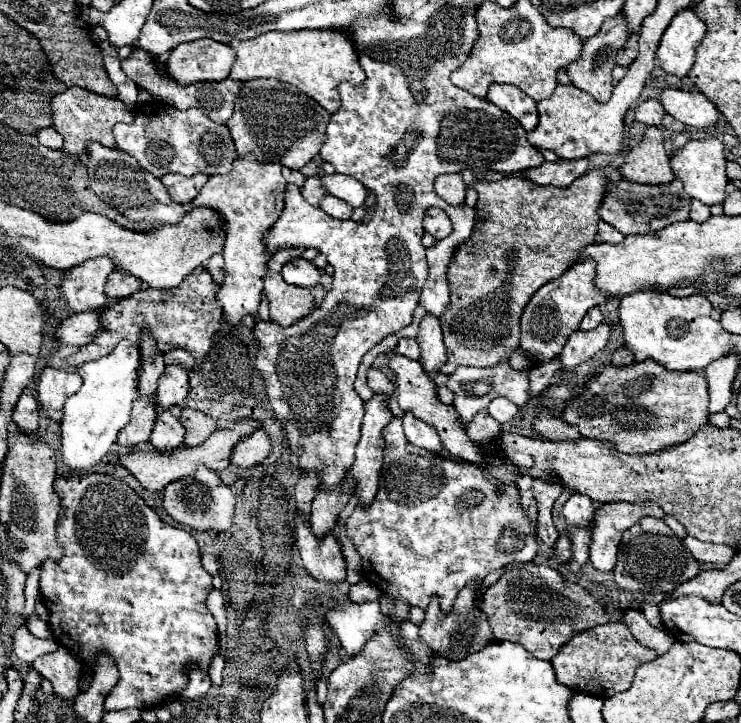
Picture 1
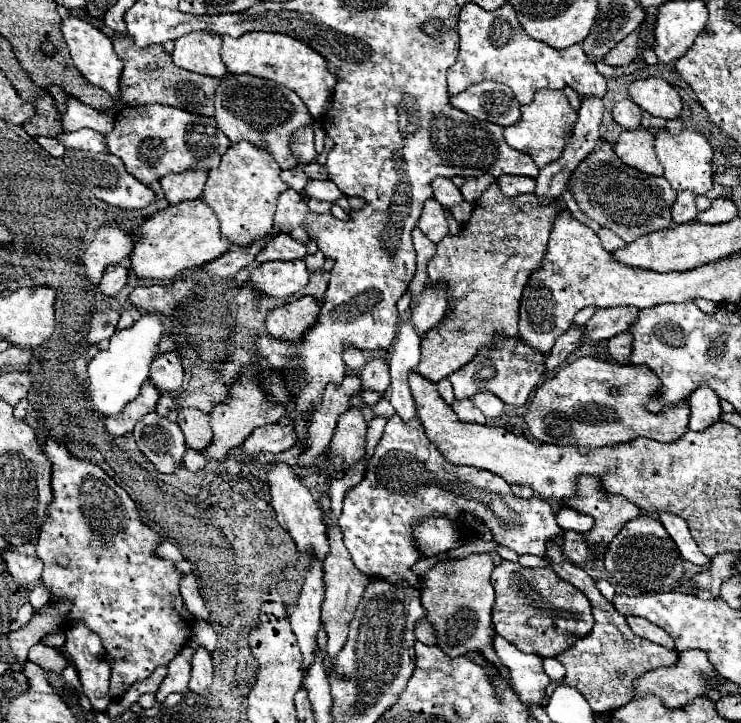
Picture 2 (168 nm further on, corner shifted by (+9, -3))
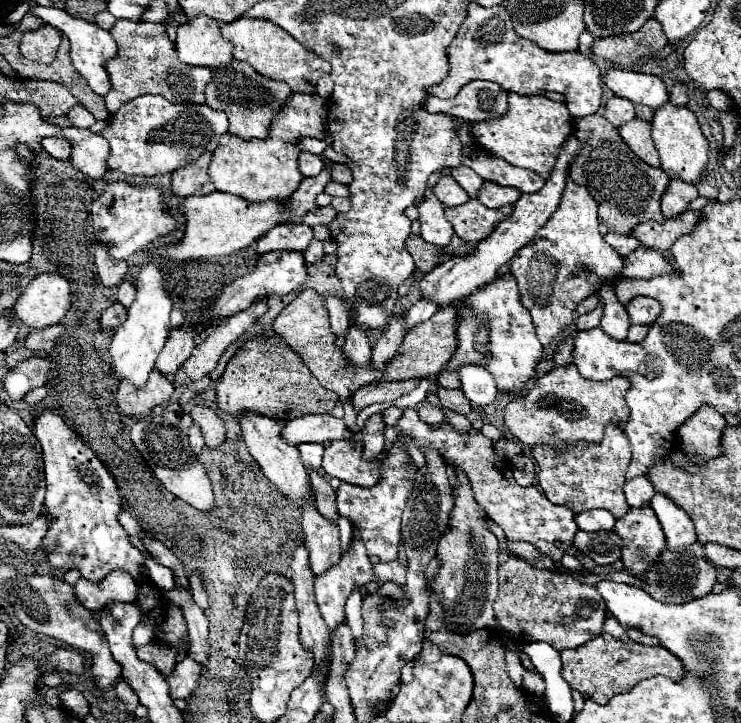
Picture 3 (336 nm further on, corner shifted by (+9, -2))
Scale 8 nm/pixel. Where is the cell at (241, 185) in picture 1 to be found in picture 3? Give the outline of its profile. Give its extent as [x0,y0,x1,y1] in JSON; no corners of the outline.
[209,93,327,203]

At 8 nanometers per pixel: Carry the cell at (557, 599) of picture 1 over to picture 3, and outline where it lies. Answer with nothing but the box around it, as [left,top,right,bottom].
[495,557,607,651]

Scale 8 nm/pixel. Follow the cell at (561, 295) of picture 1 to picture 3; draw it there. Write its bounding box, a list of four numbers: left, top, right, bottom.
[509,179,621,345]

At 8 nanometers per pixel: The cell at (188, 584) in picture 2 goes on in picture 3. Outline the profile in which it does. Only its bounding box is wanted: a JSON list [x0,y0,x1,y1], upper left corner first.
[145,537,183,571]

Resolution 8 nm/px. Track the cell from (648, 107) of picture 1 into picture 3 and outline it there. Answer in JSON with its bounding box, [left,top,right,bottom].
[603,97,635,127]

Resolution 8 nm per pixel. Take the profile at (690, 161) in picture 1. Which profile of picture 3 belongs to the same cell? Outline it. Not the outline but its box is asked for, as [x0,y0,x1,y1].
[651,103,709,185]

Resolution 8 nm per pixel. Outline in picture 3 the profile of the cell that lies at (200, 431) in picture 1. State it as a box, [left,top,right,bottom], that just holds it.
[191,405,227,447]

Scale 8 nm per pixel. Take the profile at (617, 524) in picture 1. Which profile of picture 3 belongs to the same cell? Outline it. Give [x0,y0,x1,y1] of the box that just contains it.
[531,425,631,519]

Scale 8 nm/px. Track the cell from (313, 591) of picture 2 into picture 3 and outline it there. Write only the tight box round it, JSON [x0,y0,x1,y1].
[301,501,341,575]

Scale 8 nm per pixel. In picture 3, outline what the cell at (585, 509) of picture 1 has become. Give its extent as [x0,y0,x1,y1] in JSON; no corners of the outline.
[577,509,615,531]

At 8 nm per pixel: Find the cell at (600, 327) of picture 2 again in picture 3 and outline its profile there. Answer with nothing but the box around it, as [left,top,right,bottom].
[627,297,661,325]

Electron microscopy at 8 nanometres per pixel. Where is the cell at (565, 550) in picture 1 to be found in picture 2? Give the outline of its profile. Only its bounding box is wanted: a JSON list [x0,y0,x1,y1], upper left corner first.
[561,532,595,564]

